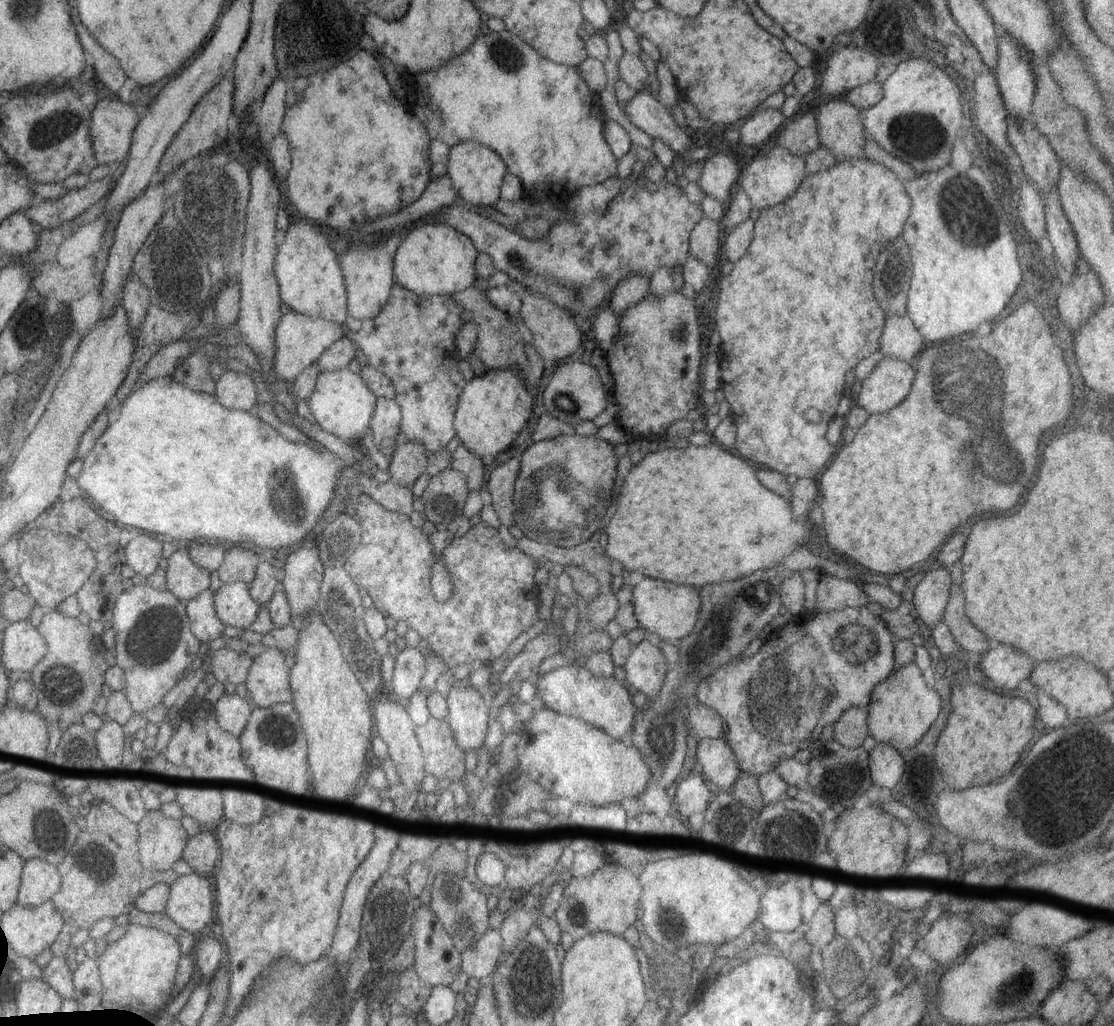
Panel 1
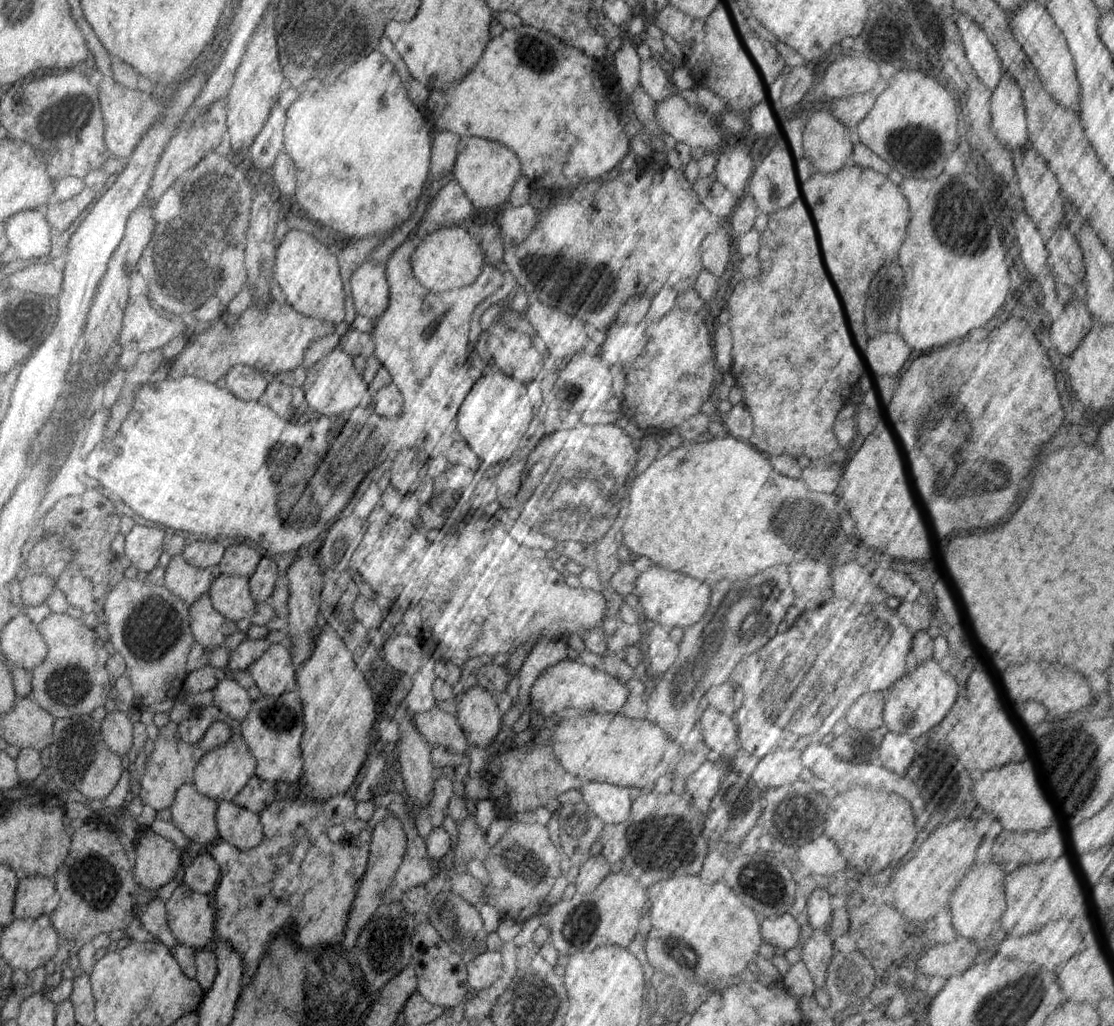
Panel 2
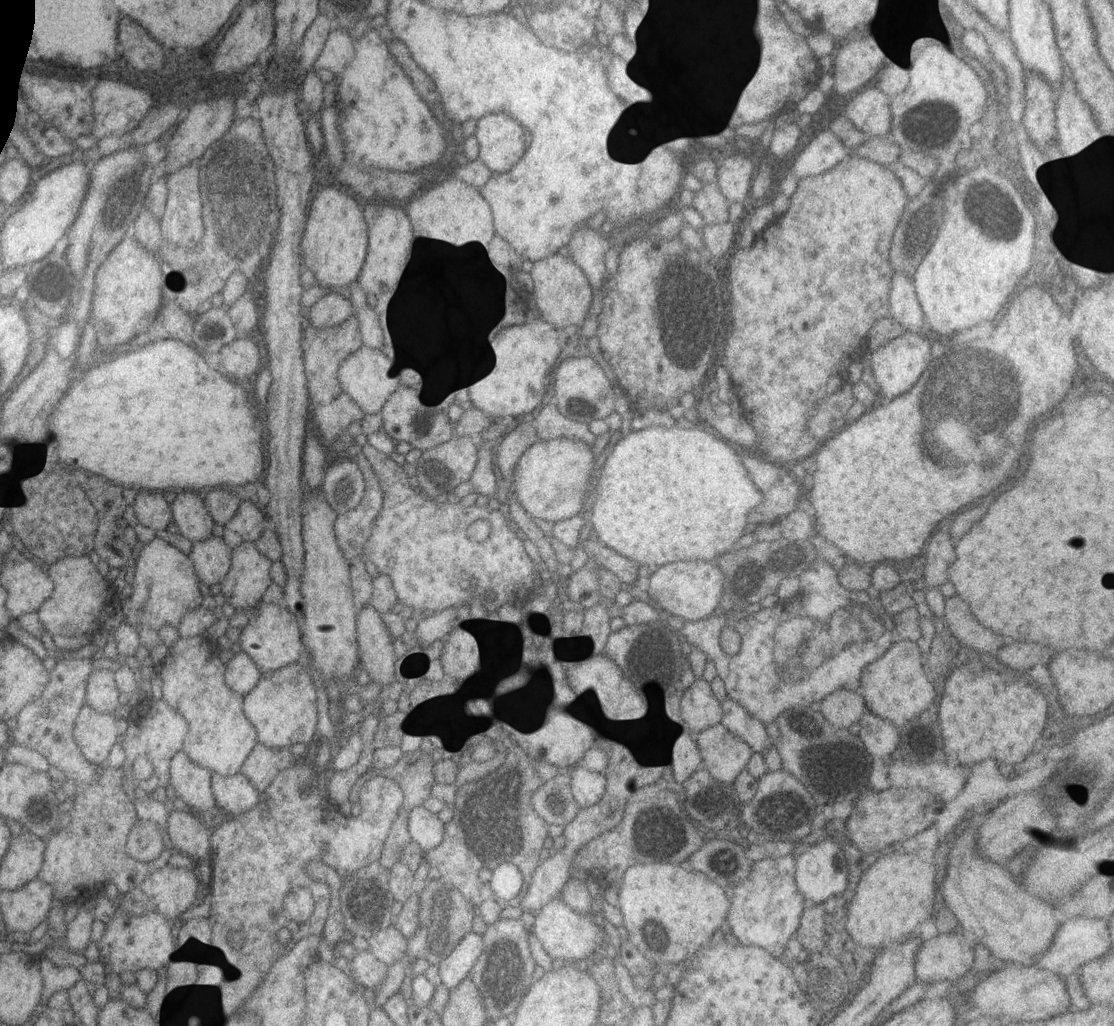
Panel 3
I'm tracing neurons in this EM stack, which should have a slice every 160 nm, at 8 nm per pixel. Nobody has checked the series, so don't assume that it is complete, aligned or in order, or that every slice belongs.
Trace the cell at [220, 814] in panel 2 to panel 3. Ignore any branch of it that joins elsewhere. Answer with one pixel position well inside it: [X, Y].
[233, 795]

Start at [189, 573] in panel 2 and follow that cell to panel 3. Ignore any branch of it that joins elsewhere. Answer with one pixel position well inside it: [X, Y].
[195, 523]

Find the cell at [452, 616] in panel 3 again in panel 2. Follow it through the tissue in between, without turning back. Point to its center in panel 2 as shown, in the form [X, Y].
[403, 652]

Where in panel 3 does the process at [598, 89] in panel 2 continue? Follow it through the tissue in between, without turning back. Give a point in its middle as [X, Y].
[585, 156]

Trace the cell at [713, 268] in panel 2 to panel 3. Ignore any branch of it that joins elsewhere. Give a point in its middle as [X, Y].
[715, 207]

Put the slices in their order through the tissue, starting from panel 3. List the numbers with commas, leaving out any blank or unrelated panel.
3, 1, 2

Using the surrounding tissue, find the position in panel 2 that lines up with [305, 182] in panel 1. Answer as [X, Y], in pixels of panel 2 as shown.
[310, 177]

